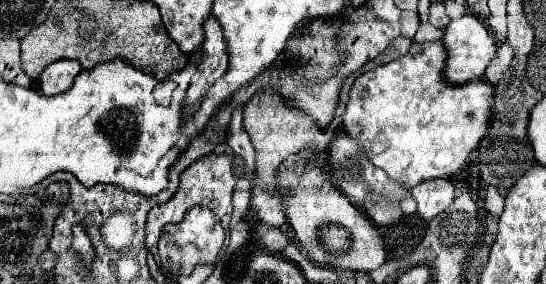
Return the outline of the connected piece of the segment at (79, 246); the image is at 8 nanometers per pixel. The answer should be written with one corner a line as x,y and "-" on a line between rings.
73,226
73,250
77,254
81,254
85,264
89,264
95,258
95,250
91,246
87,232
85,232
85,226

